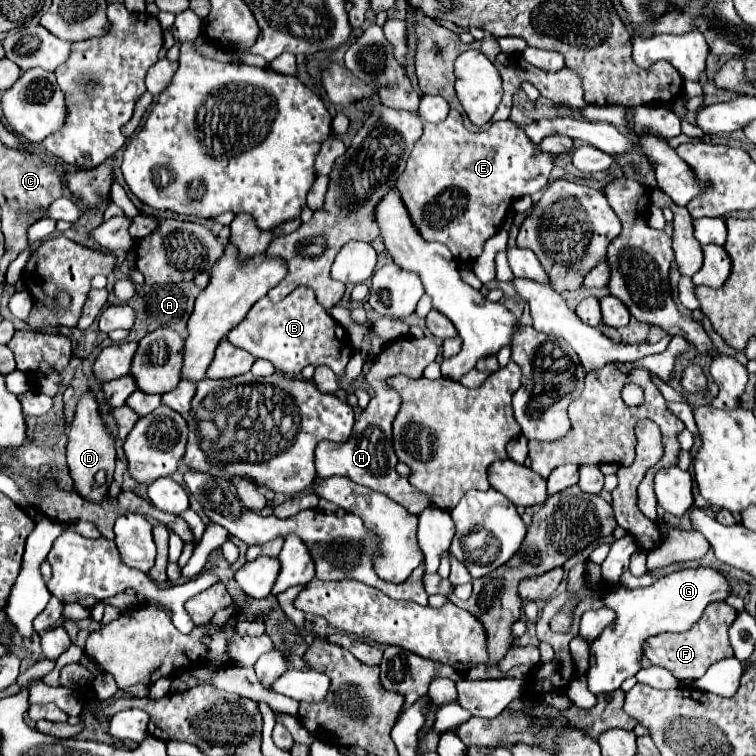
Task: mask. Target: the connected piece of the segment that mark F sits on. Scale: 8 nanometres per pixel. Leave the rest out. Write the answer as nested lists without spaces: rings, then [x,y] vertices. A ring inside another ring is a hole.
[[[710,603],[706,607],[702,619],[686,633],[660,633],[644,643],[644,655],[652,665],[662,665],[668,671],[672,671],[674,677],[678,677],[682,683],[694,681],[702,677],[702,673],[712,665],[726,657],[732,657],[732,647],[728,641],[728,629],[738,617],[736,609],[728,603]]]

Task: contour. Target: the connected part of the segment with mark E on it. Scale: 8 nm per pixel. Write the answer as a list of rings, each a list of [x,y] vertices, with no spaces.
[[[450,109],[442,123],[424,123],[424,133],[414,143],[406,169],[398,177],[396,187],[426,241],[444,243],[460,263],[472,263],[482,253],[486,239],[492,237],[504,223],[512,203],[522,195],[534,195],[546,187],[556,159],[558,155],[542,151],[512,121],[494,121],[488,131],[470,133],[462,125],[460,111]]]

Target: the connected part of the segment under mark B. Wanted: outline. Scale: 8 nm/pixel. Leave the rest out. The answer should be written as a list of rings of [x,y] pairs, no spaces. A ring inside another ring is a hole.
[[[310,287],[294,289],[280,303],[272,303],[268,297],[262,297],[248,311],[246,319],[228,333],[228,341],[232,345],[248,351],[254,357],[268,359],[276,371],[282,371],[290,377],[300,375],[306,365],[328,365],[336,377],[342,379],[348,359],[354,351],[352,343],[346,339],[346,329],[328,315]]]

